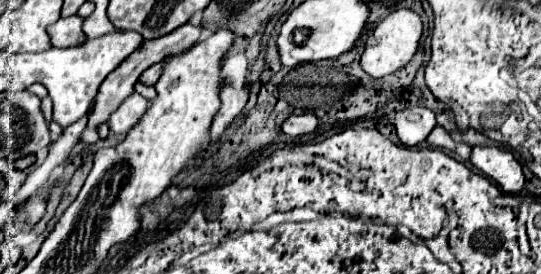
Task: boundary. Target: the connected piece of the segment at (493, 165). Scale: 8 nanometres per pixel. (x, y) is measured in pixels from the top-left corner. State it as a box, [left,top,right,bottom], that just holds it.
[469,146,525,194]

